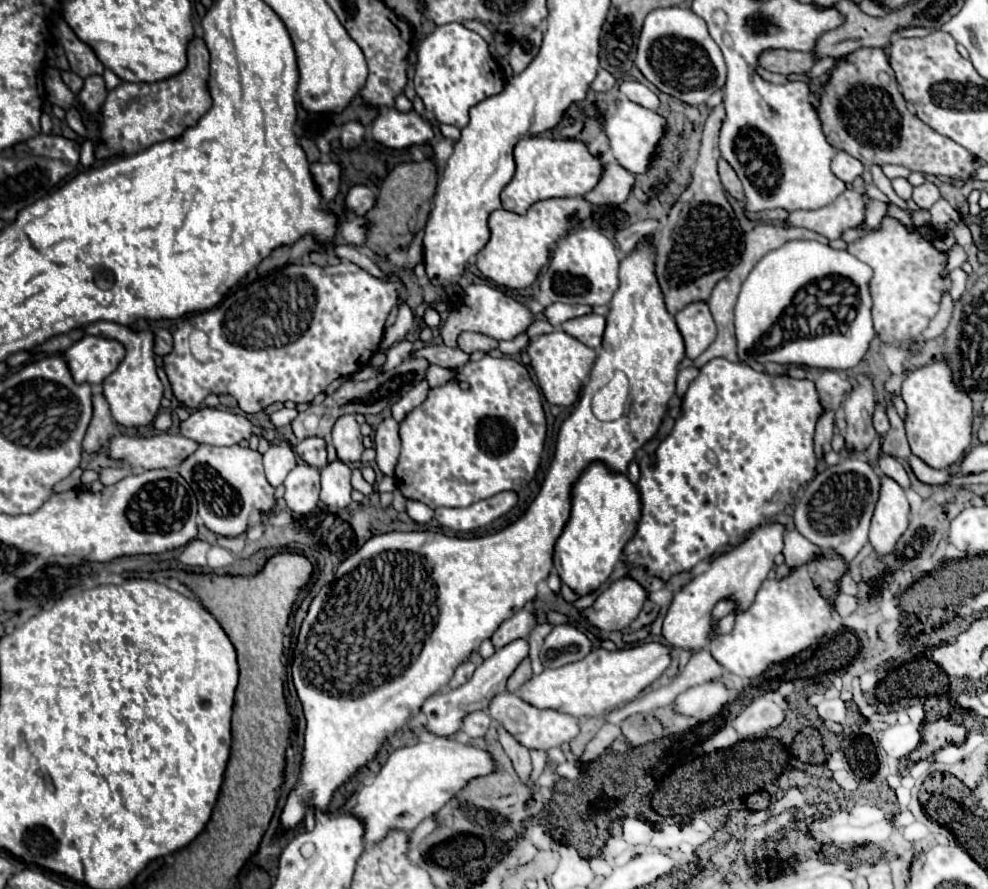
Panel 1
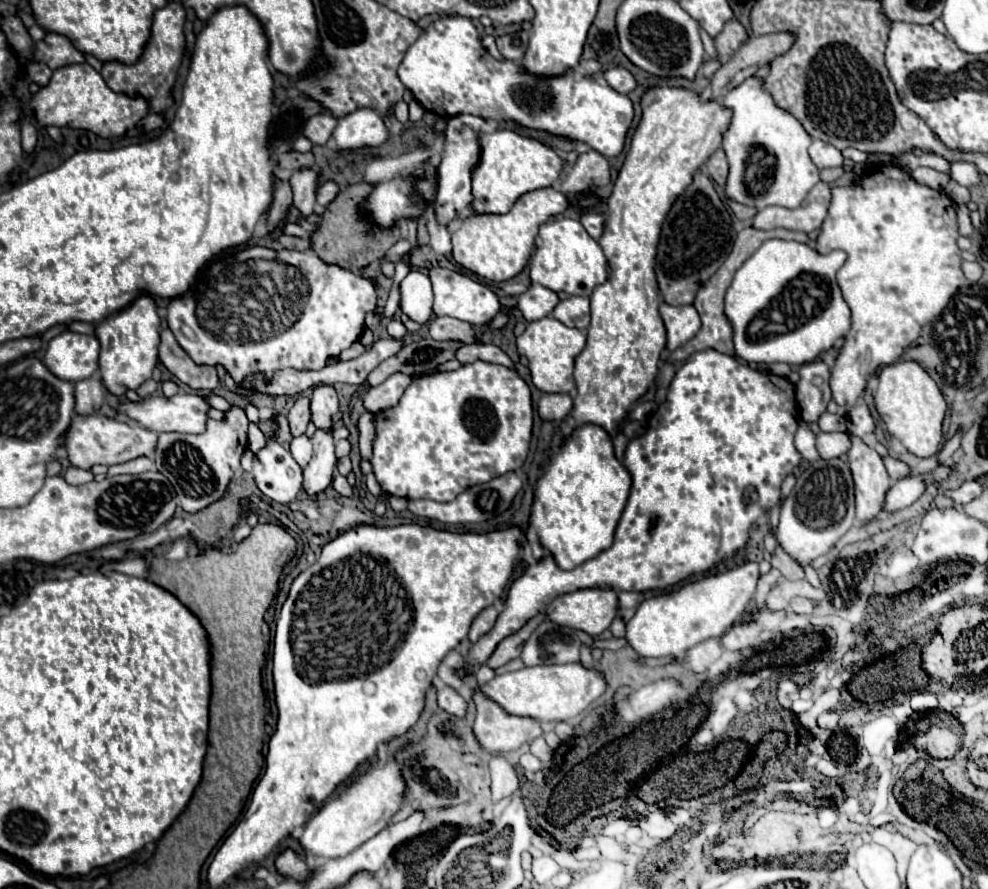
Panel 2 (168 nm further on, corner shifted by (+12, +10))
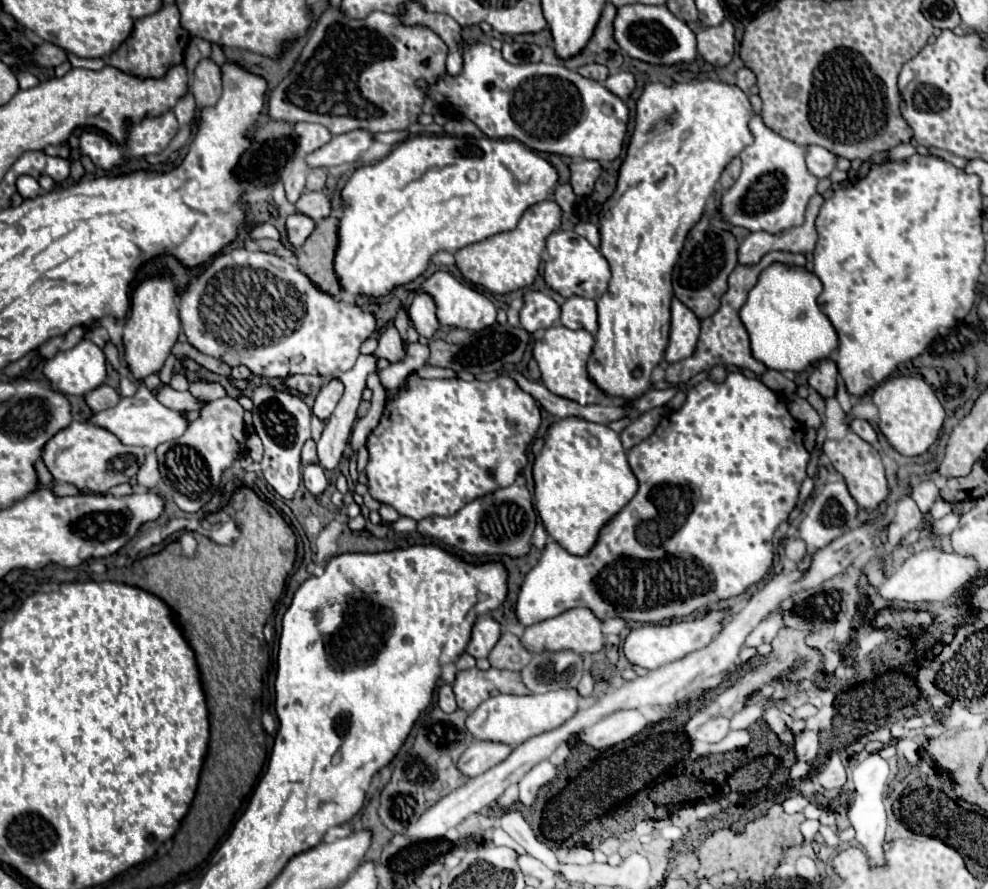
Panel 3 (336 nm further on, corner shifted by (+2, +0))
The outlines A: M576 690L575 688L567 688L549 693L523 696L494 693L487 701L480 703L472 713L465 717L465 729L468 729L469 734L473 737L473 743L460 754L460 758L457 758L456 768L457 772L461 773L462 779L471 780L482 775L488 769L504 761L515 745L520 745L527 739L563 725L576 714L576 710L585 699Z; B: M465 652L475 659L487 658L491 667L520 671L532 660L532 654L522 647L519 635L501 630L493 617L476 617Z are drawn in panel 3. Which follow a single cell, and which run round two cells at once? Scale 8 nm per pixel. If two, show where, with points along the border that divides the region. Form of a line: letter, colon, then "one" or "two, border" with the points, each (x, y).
A: two, border (473, 740), (491, 740), (497, 743), (509, 744), (512, 747)
B: two, border (502, 631), (489, 651), (487, 658)

